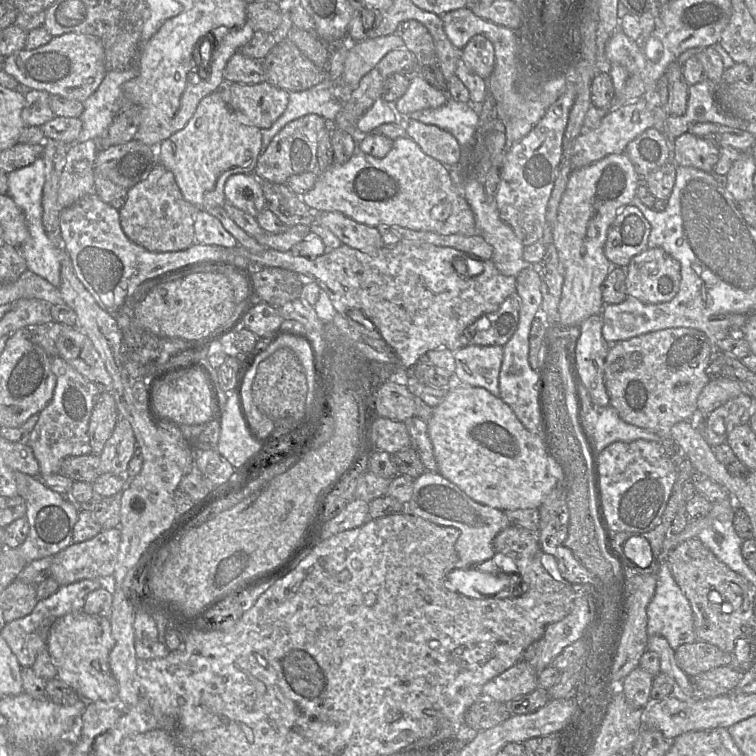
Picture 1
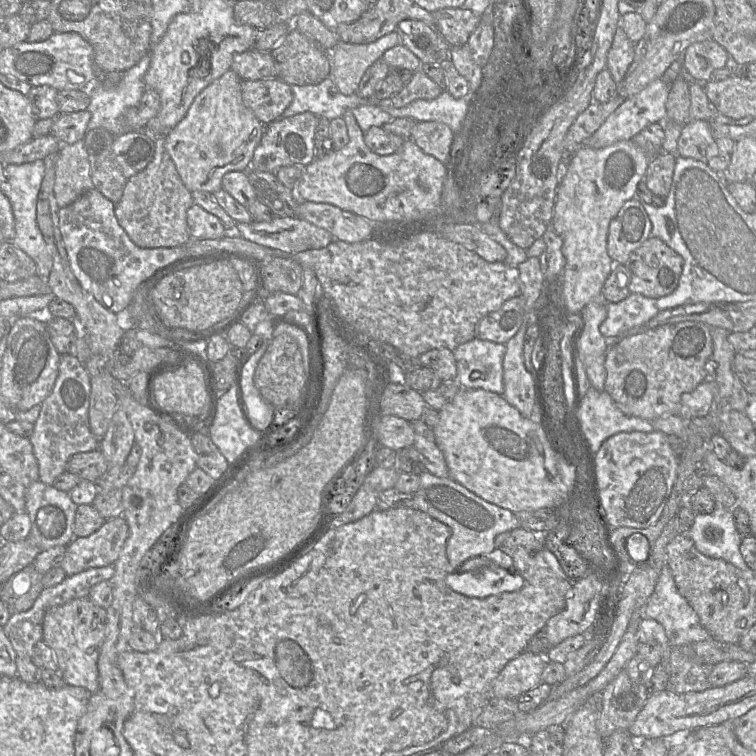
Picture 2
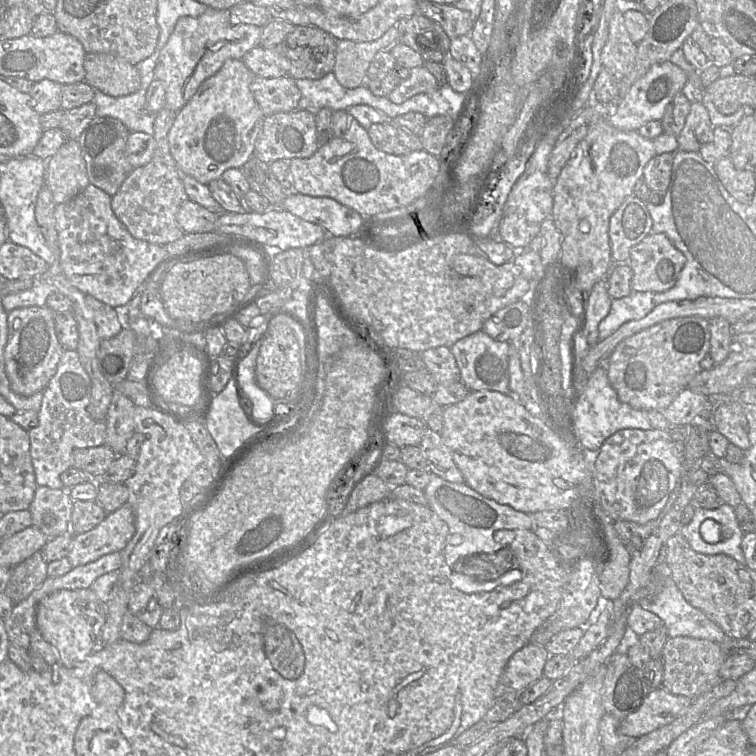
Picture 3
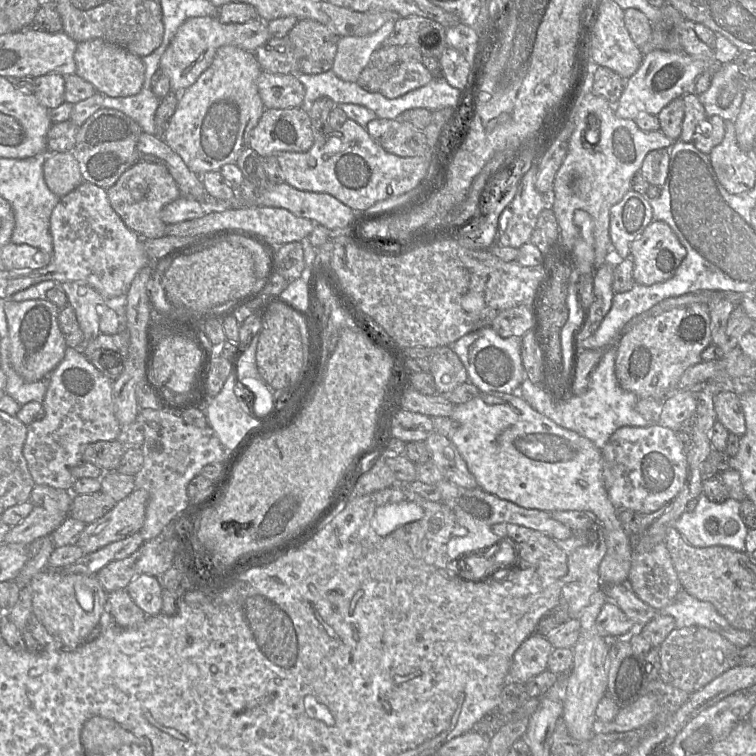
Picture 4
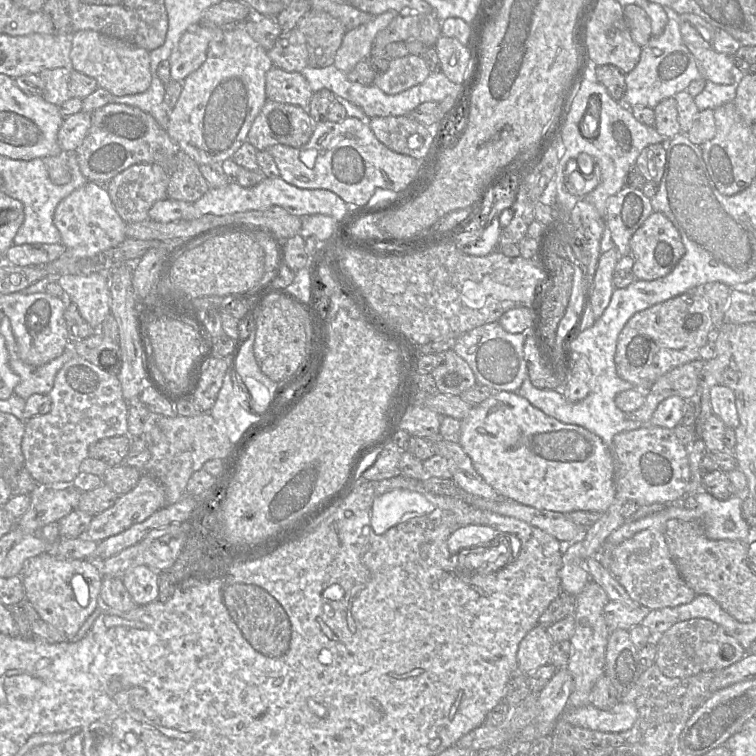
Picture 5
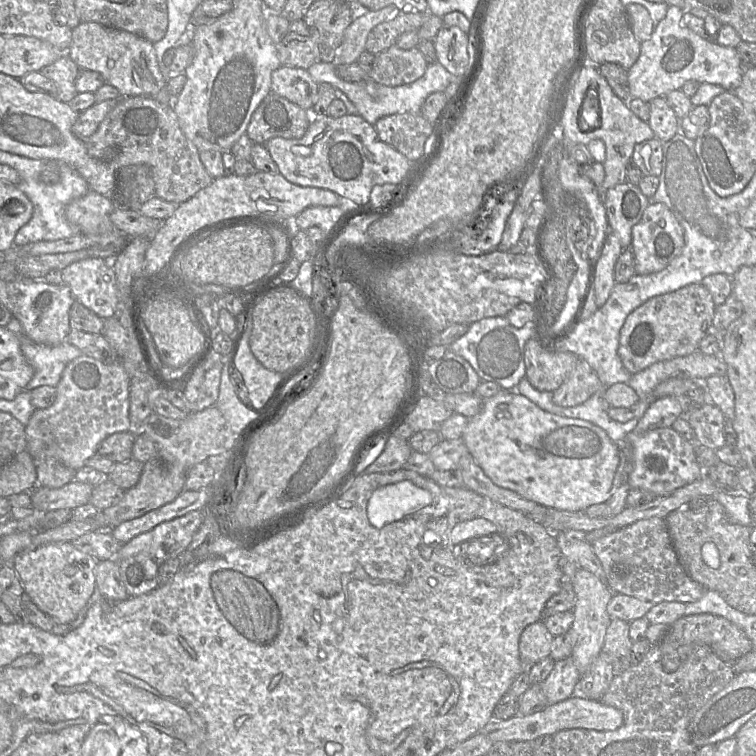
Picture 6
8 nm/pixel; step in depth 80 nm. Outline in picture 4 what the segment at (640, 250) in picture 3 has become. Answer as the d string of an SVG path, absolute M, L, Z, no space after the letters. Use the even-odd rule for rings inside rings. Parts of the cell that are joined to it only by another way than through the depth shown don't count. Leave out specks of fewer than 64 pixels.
M653 220L630 244L634 282L650 286L669 280L685 256L686 249L671 227L663 221Z

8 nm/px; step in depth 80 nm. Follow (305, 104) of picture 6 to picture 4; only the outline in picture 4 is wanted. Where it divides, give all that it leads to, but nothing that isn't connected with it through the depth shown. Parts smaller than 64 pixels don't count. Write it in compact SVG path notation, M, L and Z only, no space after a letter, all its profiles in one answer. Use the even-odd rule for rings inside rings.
M262 72L257 79L257 87L265 109L303 106L305 88L296 74Z

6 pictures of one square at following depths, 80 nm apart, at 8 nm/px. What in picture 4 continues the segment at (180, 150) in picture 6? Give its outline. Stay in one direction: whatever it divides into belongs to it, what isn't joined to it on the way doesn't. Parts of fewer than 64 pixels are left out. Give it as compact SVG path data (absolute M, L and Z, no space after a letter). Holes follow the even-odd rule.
M101 108L79 127L74 155L84 181L109 189L139 159L137 143L142 129L131 117L116 109Z

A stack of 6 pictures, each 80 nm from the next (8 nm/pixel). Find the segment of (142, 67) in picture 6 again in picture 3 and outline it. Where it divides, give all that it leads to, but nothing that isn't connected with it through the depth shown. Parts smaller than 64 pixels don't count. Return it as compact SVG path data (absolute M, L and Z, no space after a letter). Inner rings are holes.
M86 53L84 68L84 81L109 96L126 96L141 85L136 65L112 54Z

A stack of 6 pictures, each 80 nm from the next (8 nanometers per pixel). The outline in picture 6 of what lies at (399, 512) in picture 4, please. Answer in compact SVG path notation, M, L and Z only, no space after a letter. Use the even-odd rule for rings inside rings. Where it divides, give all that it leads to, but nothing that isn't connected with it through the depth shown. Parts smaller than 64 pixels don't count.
M404 480L374 490L368 501L367 516L373 527L381 529L431 504L428 490Z

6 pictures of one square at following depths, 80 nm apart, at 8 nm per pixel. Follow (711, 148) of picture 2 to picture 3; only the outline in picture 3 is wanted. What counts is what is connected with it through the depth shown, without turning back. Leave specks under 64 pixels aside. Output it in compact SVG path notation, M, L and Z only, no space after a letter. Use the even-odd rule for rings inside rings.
M700 101L691 102L690 112L677 140L679 149L688 152L698 152L702 144L713 141L713 126Z

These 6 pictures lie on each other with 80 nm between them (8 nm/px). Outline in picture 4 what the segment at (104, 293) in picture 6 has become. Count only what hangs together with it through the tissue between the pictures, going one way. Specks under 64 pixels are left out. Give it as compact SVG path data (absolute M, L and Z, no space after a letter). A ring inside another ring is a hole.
M67 281L60 284L60 288L66 293L68 304L74 309L77 321L79 323L80 329L83 332L84 338L81 343L81 348L74 348L74 349L81 349L84 351L84 347L92 340L98 337L100 334L99 324L100 324L100 317L104 312L104 306L107 303L107 300L94 288L87 285L86 283L79 283L77 281Z

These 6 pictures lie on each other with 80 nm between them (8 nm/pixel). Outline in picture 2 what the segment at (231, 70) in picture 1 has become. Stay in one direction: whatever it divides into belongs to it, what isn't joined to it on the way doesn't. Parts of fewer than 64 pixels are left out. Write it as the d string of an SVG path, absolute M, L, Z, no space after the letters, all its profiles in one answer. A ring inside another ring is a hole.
M256 49L234 55L230 69L241 80L279 79L271 53Z

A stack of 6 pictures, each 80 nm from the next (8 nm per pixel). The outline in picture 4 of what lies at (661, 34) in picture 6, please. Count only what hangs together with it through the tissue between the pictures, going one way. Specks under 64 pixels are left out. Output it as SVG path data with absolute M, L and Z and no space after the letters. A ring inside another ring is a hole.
M654 50L643 56L641 64L637 71L625 81L625 88L617 102L614 105L614 111L617 117L622 119L634 120L640 113L647 113L657 116L659 112L668 105L673 99L682 97L686 93L693 93L693 85L696 78L705 71L716 71L718 65L722 65L715 61L703 61L693 58L683 51L665 51Z

